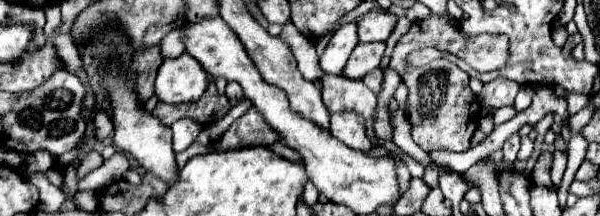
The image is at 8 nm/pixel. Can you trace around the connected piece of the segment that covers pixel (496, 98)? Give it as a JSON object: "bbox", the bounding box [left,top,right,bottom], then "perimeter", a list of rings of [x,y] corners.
{"bbox":[478,79,520,108],"perimeter":[[[495,79],[485,83],[478,97],[481,105],[499,108],[513,106],[514,99],[520,89],[520,85],[508,79]]]}

